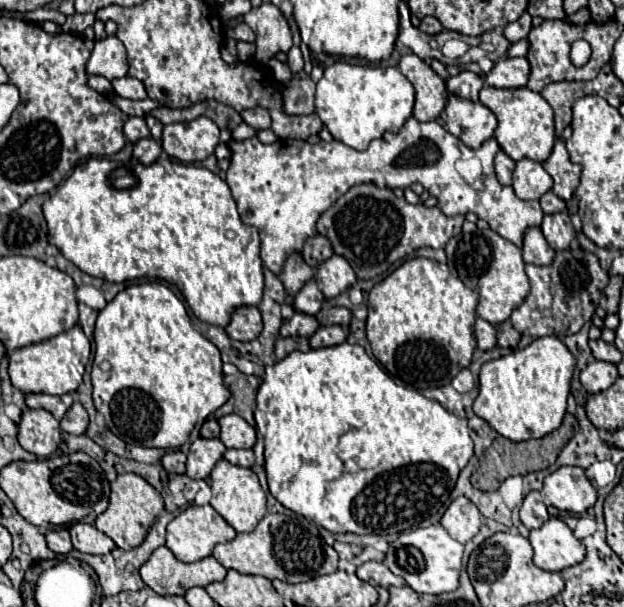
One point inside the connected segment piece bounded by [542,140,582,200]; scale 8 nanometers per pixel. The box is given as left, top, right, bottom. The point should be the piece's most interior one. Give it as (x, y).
(566, 175)

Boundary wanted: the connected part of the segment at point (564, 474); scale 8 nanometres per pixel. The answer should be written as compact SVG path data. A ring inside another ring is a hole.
M560 466L556 472L546 476L540 494L547 507L556 506L558 510L576 514L584 514L592 508L598 496L596 488L578 466Z

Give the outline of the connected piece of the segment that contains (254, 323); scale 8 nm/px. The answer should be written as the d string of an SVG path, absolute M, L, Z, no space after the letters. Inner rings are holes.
M240 306L234 314L230 324L226 326L230 338L240 342L250 342L262 332L262 318L256 306Z

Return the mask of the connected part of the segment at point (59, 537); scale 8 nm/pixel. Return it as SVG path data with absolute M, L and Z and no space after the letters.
M58 528L58 530L50 530L46 532L46 542L48 548L56 554L68 554L72 550L72 542L70 542L70 534L66 528Z

